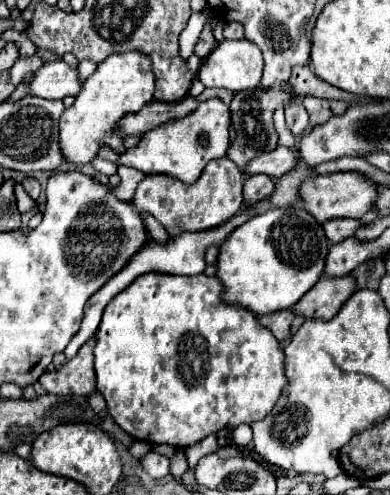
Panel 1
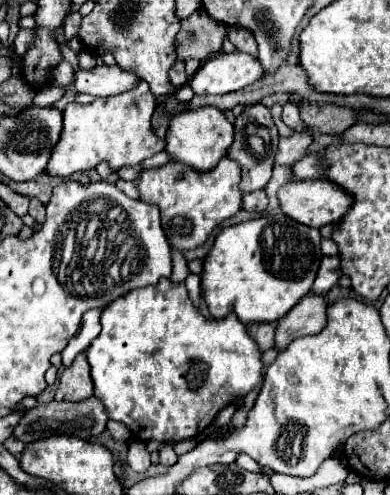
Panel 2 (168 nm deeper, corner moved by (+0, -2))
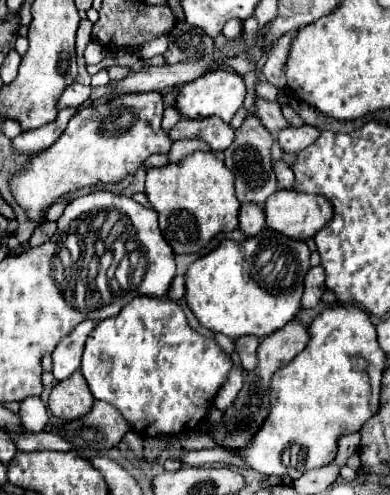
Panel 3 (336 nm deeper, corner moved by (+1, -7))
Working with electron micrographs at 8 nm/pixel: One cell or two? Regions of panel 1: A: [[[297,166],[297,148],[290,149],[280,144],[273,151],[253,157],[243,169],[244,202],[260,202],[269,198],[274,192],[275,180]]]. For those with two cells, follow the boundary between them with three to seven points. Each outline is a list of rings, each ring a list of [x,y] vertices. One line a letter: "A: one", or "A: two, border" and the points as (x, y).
A: two, border (245, 178), (257, 173), (264, 173), (274, 180)

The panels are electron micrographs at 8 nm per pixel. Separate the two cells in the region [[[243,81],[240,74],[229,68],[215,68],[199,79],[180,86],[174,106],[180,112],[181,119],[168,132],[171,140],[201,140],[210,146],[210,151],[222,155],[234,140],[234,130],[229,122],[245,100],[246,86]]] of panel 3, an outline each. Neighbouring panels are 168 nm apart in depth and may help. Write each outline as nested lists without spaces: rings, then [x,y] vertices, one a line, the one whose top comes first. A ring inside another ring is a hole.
[[[229,68],[217,69],[206,72],[204,76],[193,80],[191,83],[180,86],[174,106],[183,119],[207,119],[209,116],[219,117],[229,123],[245,100],[245,82],[240,74]]]
[[[219,117],[207,119],[181,119],[169,130],[173,142],[179,140],[201,140],[210,146],[210,151],[222,155],[234,140],[234,130]]]

